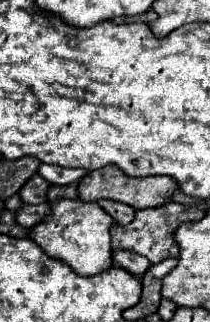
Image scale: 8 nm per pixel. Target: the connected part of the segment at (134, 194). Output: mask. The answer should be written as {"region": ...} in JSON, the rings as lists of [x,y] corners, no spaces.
{"region":[[[102,167],[96,171],[90,171],[84,181],[78,183],[78,197],[82,201],[98,201],[98,199],[114,199],[120,203],[126,203],[134,209],[146,209],[146,207],[158,207],[162,205],[172,193],[176,191],[176,181],[172,177],[128,177],[118,167]]]}

